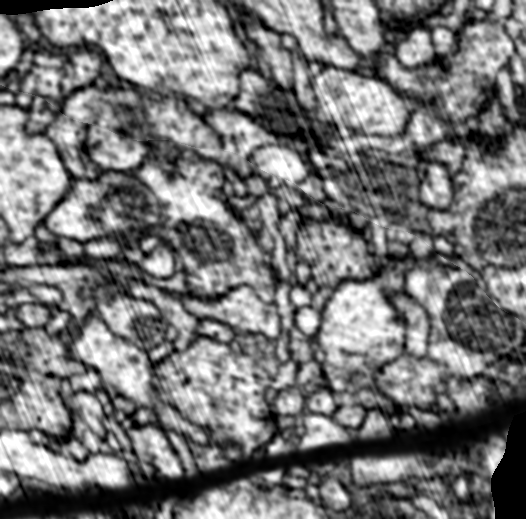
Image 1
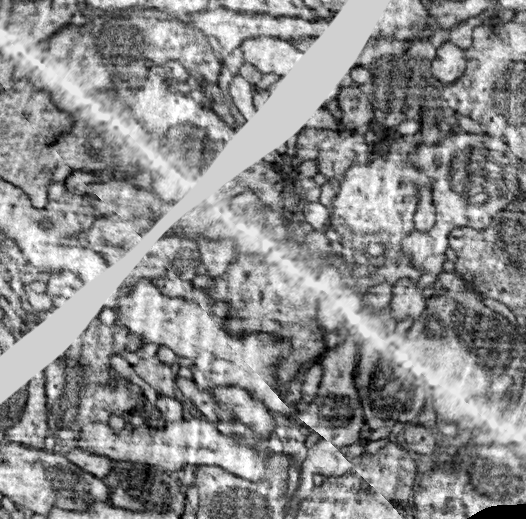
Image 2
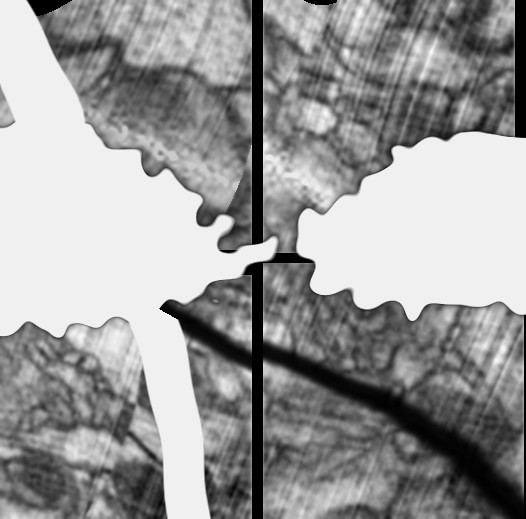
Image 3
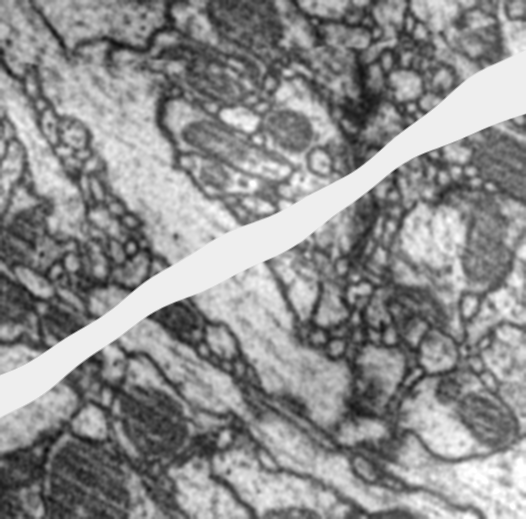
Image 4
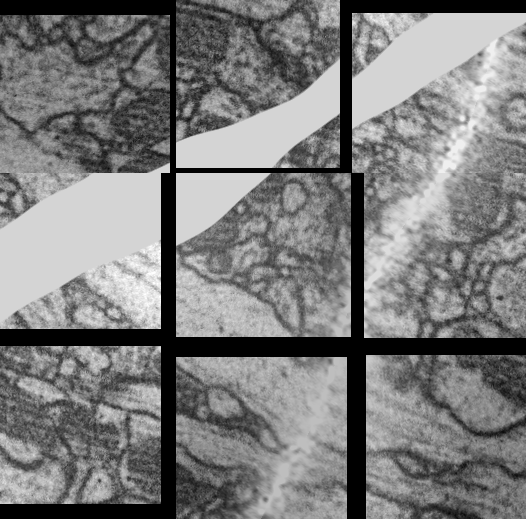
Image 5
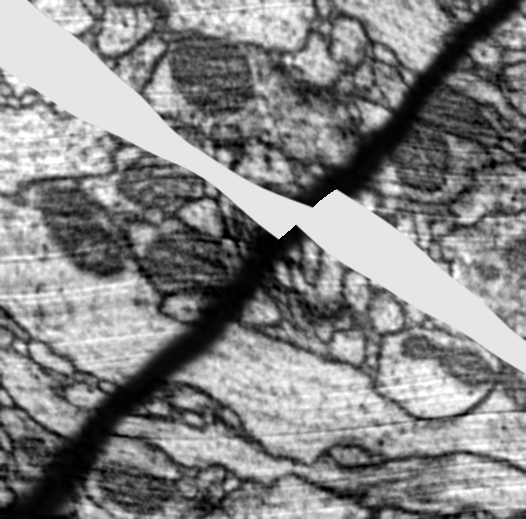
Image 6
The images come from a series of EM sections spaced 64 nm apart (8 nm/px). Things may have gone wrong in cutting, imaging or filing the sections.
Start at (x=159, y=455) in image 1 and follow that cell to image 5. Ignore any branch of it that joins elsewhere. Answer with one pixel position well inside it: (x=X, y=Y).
(x=223, y=404)

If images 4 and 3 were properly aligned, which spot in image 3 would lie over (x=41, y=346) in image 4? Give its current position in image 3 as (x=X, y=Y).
(x=30, y=509)

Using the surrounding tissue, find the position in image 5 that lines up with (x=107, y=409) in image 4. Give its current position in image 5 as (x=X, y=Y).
(x=114, y=468)

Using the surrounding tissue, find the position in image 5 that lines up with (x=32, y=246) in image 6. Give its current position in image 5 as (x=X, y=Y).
(x=40, y=156)

